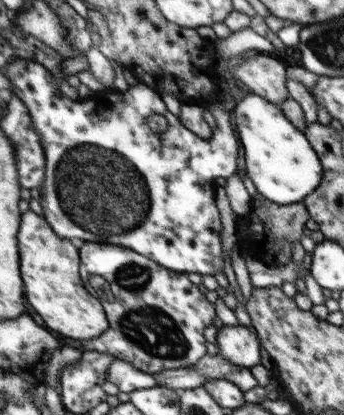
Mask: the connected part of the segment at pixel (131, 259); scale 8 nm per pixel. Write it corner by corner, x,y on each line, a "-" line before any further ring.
87,242
79,252
85,288
95,276
101,276
109,284
109,292
89,292
103,304
109,330
91,342
79,342
82,353
91,350
111,353
146,373
193,366
207,354
203,333
213,325
215,308
198,286
189,281
187,273
163,268
124,246

